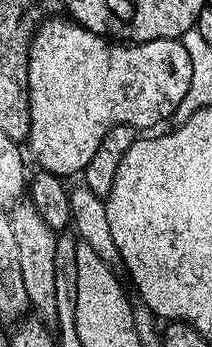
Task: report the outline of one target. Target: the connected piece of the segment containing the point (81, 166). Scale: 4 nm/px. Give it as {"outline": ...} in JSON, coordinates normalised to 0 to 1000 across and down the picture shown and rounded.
{"outline":[[[236,46],[212,55],[184,72],[179,84],[160,92],[160,110],[142,121],[142,395],[132,401],[132,424],[151,441],[179,452],[179,478],[193,487],[217,490],[231,501],[269,501],[278,507],[316,507],[311,501],[368,501],[382,504],[401,493],[415,461],[434,461],[434,450],[453,450],[453,427],[472,427],[472,403],[491,403],[491,392],[509,392],[509,380],[538,363],[561,363],[566,357],[604,357],[637,369],[675,369],[670,363],[726,363],[741,352],[764,352],[778,346],[816,343],[821,326],[835,317],[835,305],[849,300],[854,288],[868,285],[868,271],[887,265],[887,248],[906,228],[906,176],[887,167],[887,150],[858,135],[854,118],[835,110],[797,110],[792,115],[717,115],[712,121],[656,121],[646,127],[561,127],[538,115],[505,115],[476,98],[439,98],[434,89],[406,86],[396,78],[373,75],[363,63],[335,58],[325,49],[288,46],[292,52],[255,52],[274,46]]]}

